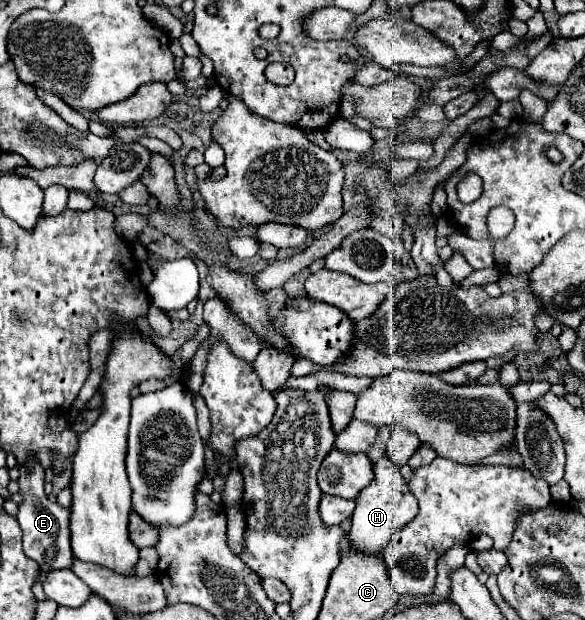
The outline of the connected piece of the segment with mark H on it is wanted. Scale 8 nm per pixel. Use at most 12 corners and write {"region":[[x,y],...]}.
{"region":[[387,454],[357,496],[349,538],[379,554],[417,502]]}

